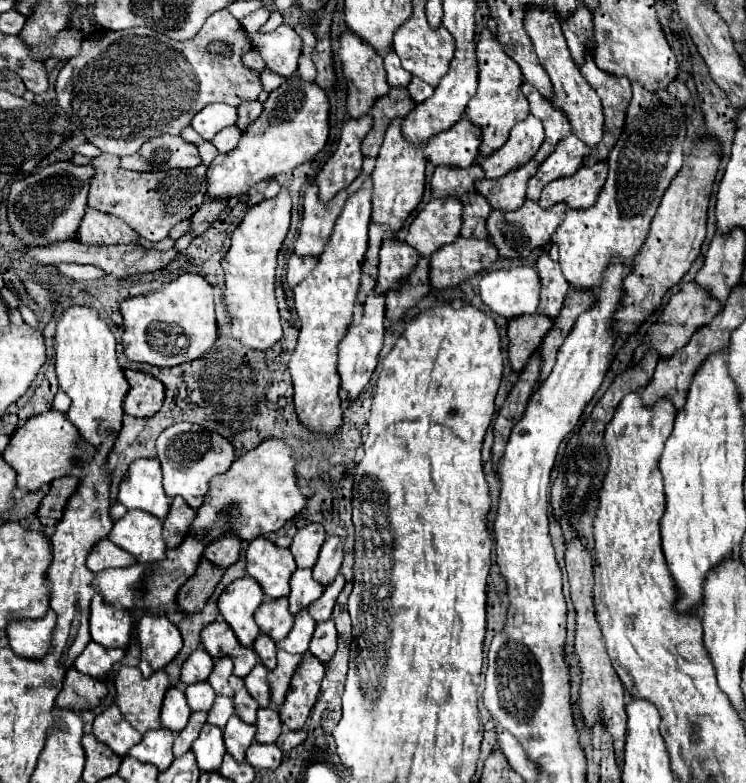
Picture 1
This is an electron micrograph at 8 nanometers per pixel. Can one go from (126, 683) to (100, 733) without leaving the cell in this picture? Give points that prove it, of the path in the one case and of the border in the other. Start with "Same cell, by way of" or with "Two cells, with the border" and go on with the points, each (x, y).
Two cells, with the border (114, 703), (119, 707), (121, 714), (125, 716), (125, 718), (129, 721), (129, 724), (131, 724), (131, 726), (134, 726), (143, 735)

